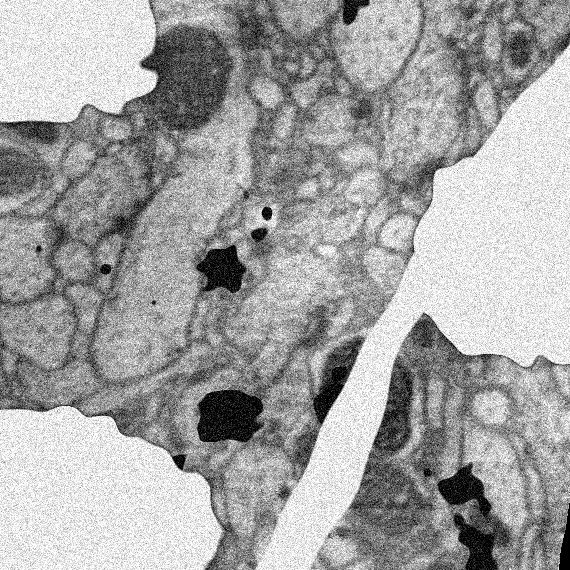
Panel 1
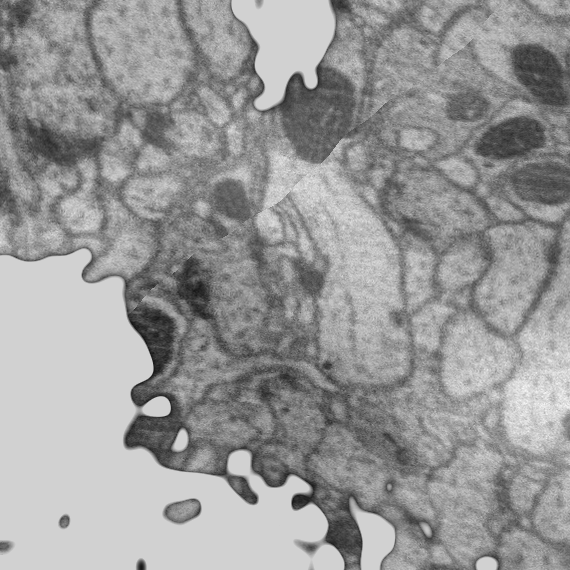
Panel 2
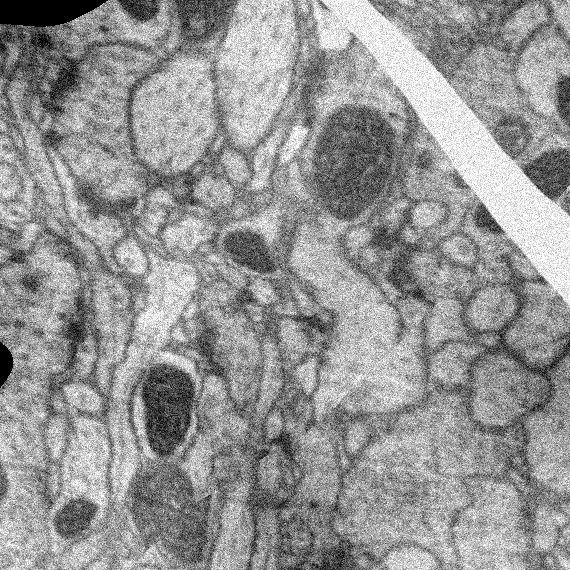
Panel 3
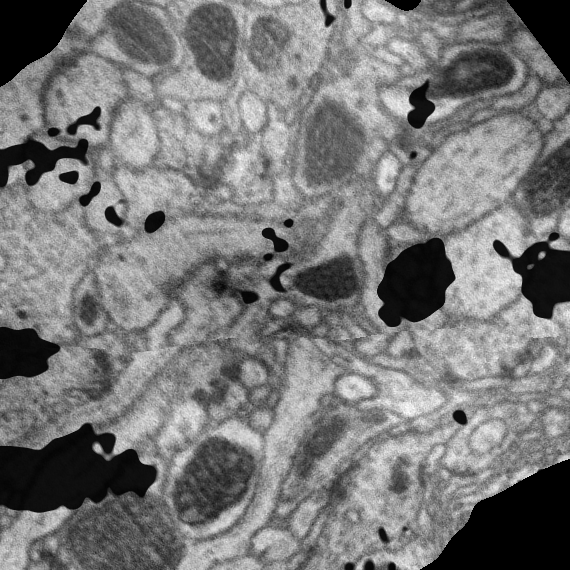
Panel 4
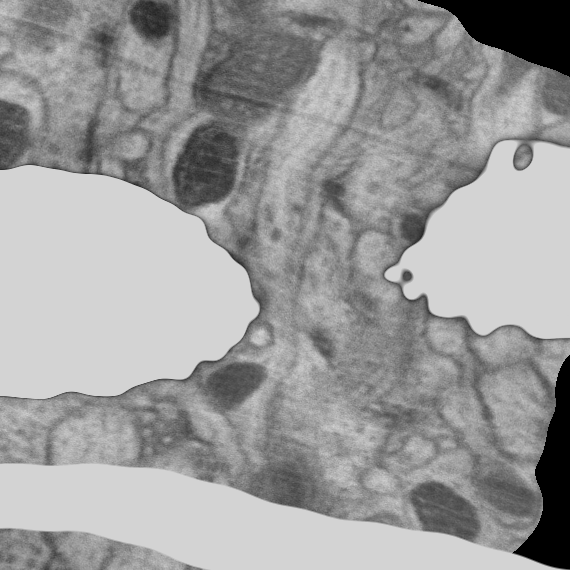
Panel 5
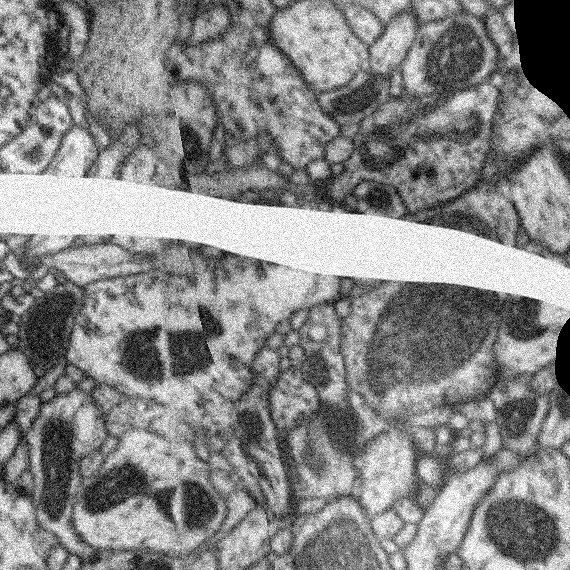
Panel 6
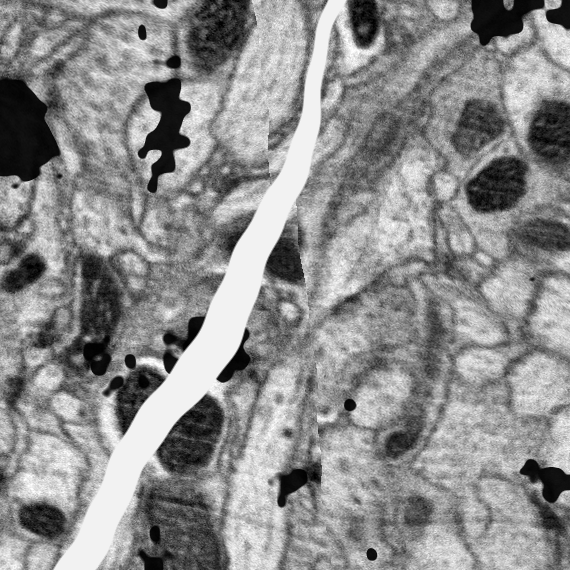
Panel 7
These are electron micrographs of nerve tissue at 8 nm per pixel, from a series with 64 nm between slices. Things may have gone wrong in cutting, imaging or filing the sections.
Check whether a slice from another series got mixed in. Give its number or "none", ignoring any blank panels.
6

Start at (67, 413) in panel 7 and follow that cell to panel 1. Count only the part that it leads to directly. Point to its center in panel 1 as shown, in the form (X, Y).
(491, 405)

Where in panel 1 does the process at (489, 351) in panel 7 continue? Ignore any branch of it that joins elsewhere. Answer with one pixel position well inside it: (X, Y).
(87, 302)

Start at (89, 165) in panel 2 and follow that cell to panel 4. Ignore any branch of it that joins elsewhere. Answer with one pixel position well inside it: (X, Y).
(352, 387)

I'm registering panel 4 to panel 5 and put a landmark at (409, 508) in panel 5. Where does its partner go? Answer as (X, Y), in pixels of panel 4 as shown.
(239, 61)

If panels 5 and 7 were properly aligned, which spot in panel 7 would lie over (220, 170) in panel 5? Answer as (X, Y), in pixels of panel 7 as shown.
(203, 428)

